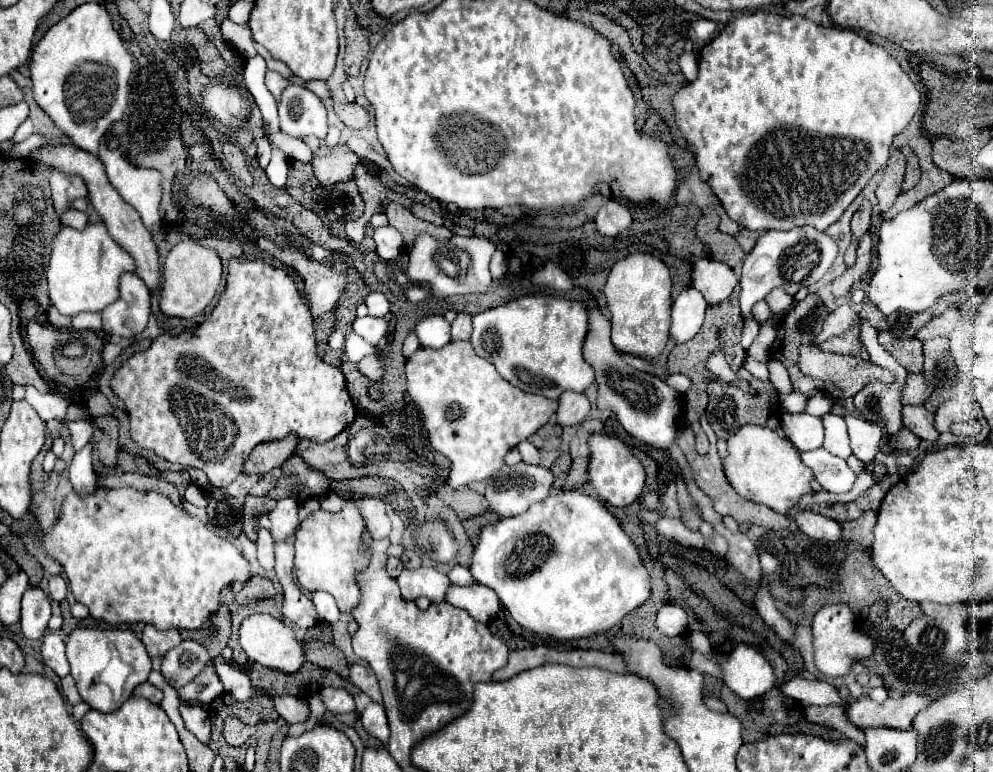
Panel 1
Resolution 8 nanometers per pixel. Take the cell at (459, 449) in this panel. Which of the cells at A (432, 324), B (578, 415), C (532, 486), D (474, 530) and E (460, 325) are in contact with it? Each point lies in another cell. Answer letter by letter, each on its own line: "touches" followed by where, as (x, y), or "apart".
A: touches (435, 348)
B: touches (557, 409)
C: touches (493, 474)
D: apart
E: touches (460, 339)

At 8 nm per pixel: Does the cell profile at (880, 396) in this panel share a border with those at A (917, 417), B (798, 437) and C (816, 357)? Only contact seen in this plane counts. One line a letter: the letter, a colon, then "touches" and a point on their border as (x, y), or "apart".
A: touches (901, 416)
B: apart
C: touches (871, 381)

